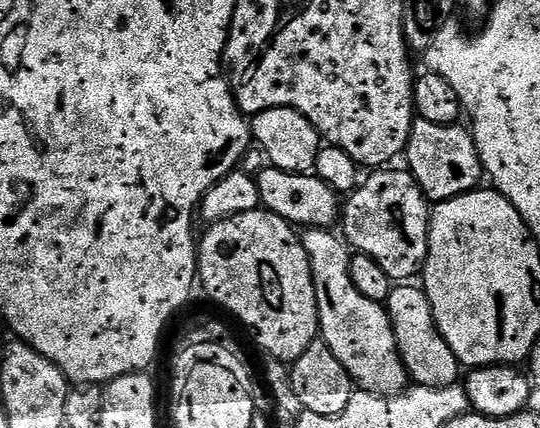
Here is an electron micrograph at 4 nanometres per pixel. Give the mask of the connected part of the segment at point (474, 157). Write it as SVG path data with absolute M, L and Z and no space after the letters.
M414 119L409 145L405 147L403 156L409 159L407 171L413 175L430 202L450 200L482 187L483 169L479 150L473 141L472 131L468 127L461 127L460 123L439 126L436 122Z

